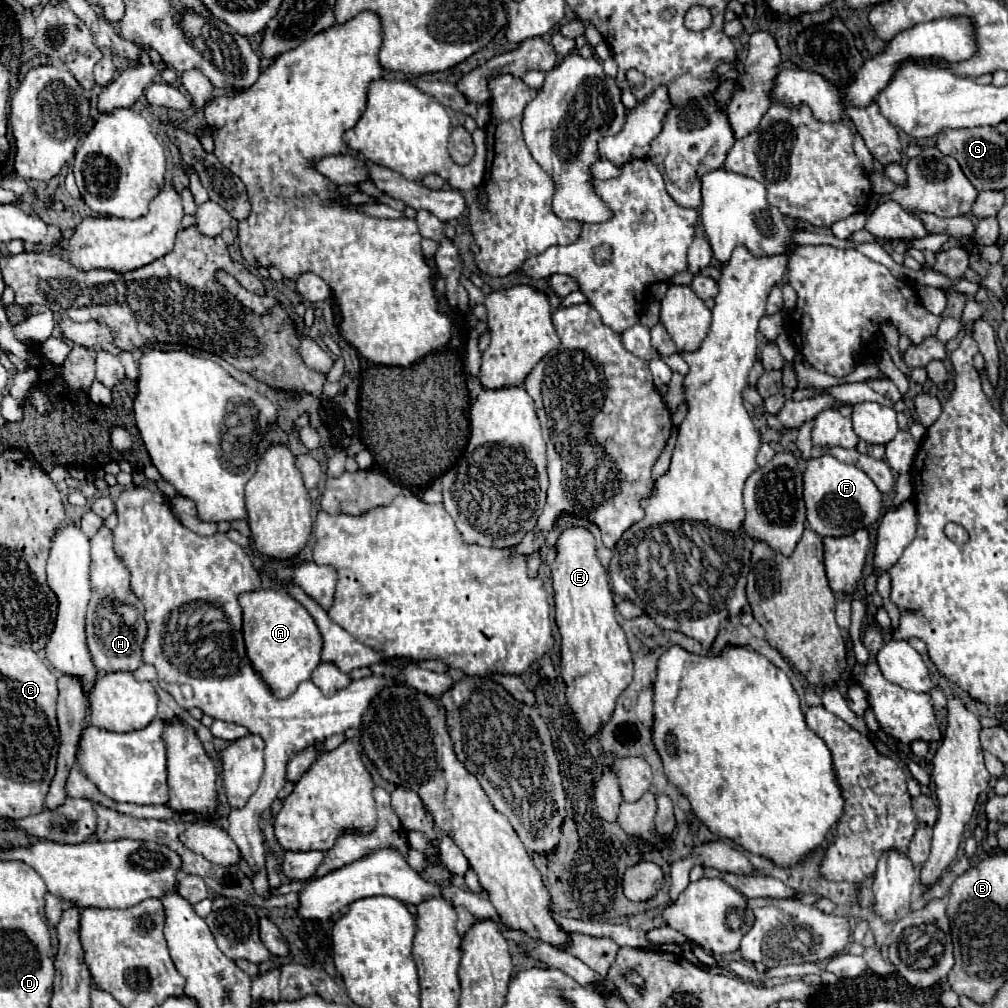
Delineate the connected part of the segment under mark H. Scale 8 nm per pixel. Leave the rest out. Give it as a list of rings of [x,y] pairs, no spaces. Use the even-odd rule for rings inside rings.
[[[102,526],[90,540],[92,564],[90,582],[92,598],[86,616],[86,638],[98,672],[134,672],[142,664],[142,642],[146,638],[146,622],[142,618],[142,604],[130,592],[130,574],[114,554],[112,532]]]

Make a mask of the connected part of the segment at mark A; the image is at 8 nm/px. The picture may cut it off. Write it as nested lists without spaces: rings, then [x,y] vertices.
[[[256,590],[238,596],[244,612],[244,642],[248,658],[278,698],[290,696],[294,688],[308,680],[312,670],[322,662],[322,634],[306,608],[286,590]]]

